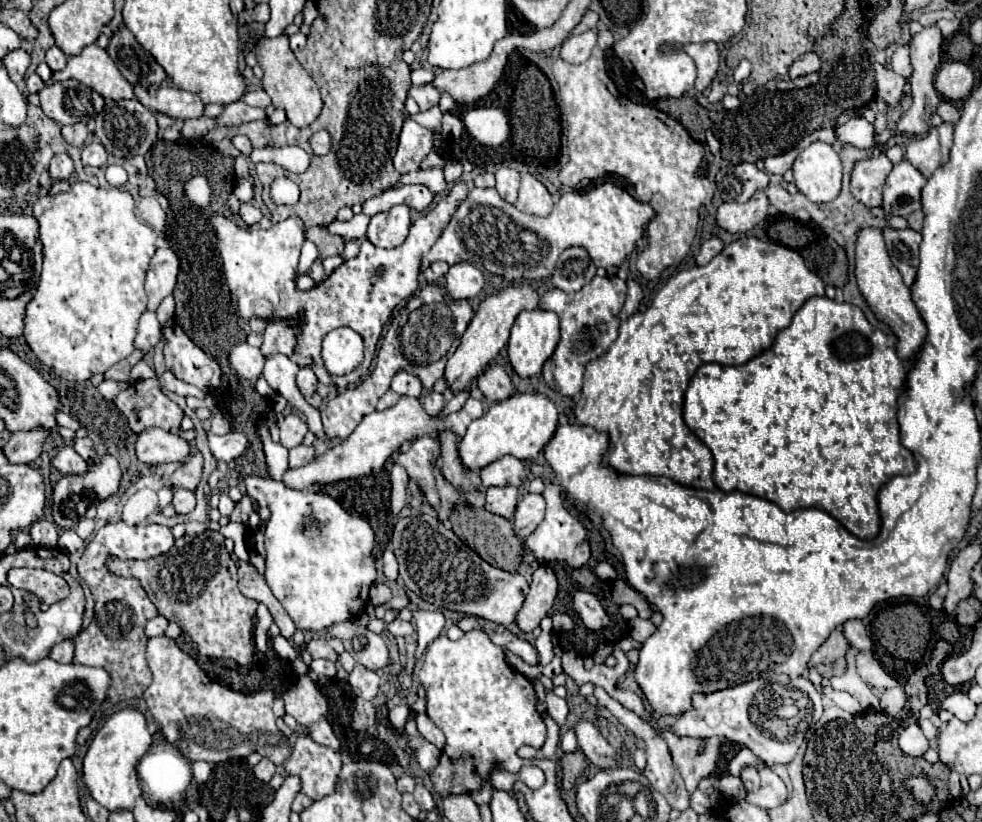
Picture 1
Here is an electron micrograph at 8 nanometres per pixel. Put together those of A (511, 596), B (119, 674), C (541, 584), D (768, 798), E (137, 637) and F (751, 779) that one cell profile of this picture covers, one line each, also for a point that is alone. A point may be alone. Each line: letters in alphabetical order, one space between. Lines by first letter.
A
B E
C
D
F

